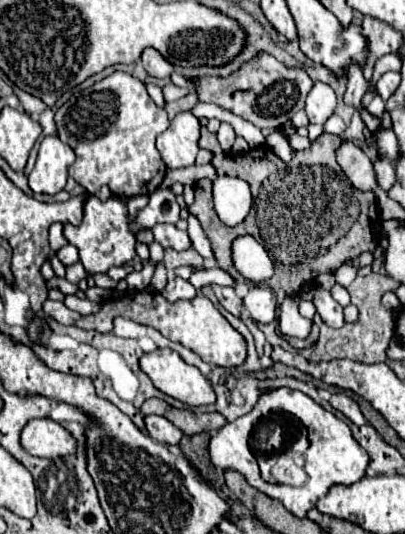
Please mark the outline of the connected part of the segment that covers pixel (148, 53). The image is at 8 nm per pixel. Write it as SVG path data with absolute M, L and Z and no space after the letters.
M147 47L145 51L143 51L143 65L145 65L145 69L147 69L147 73L149 75L153 75L153 77L169 77L171 73L173 73L173 63L171 61L167 61L159 51L155 51L153 47Z

